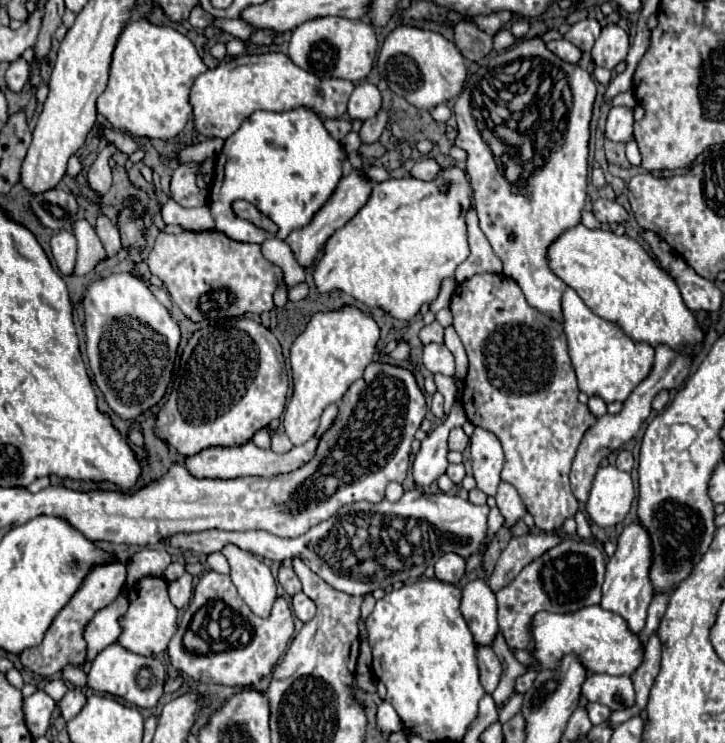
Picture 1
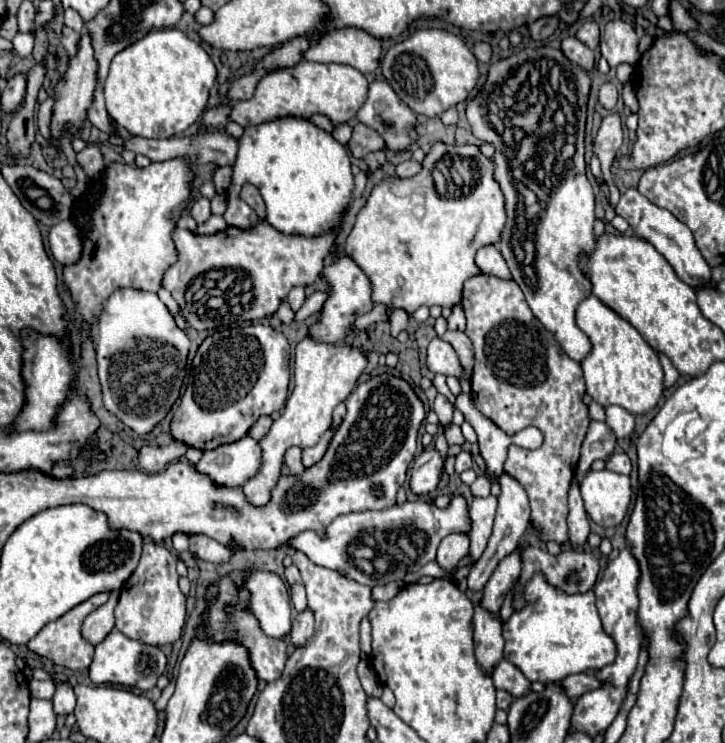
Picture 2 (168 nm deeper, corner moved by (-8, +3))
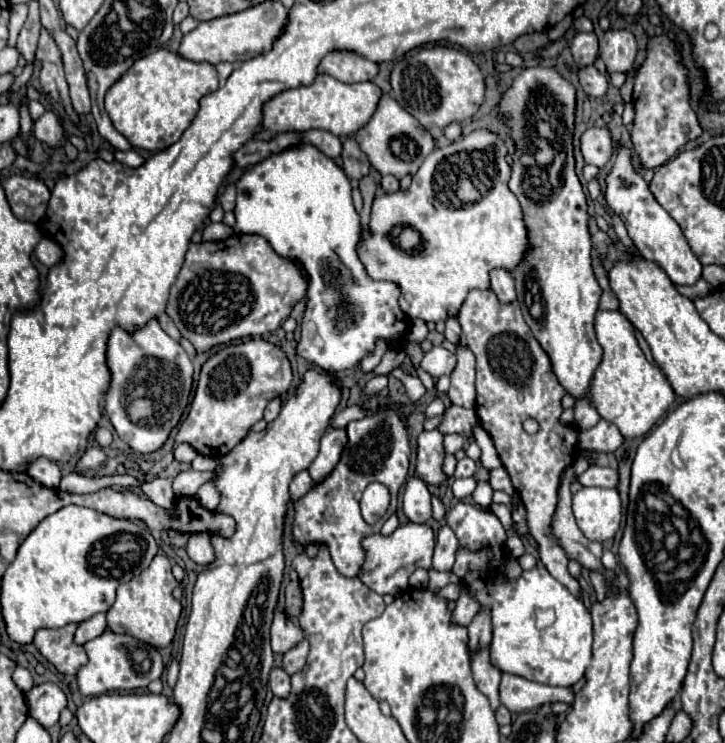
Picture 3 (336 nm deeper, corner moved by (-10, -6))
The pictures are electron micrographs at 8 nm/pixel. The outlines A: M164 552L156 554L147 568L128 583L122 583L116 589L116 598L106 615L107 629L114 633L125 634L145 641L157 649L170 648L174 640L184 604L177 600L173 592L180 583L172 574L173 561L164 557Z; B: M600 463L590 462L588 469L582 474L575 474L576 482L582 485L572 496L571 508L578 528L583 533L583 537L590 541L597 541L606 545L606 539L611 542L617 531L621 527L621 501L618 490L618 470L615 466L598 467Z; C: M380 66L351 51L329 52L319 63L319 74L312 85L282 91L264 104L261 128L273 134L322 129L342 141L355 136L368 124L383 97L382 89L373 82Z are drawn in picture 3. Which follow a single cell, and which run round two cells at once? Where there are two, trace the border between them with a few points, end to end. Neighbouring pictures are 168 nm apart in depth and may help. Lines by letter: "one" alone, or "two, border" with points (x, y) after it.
A: one
B: two, border (582, 487), (602, 486), (614, 488)
C: two, border (319, 74), (330, 74), (347, 83), (368, 80), (372, 82)

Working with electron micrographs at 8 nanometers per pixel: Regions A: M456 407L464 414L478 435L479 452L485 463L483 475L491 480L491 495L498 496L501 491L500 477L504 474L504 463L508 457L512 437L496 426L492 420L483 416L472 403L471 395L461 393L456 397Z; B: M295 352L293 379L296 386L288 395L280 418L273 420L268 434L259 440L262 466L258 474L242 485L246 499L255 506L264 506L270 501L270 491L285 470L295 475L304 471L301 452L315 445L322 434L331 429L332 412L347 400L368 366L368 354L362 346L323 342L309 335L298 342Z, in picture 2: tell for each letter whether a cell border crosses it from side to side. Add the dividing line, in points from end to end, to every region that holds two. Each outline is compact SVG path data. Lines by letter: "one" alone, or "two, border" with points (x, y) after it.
A: one
B: two, border (302, 449), (297, 445), (292, 445), (284, 452), (282, 462), (285, 469)

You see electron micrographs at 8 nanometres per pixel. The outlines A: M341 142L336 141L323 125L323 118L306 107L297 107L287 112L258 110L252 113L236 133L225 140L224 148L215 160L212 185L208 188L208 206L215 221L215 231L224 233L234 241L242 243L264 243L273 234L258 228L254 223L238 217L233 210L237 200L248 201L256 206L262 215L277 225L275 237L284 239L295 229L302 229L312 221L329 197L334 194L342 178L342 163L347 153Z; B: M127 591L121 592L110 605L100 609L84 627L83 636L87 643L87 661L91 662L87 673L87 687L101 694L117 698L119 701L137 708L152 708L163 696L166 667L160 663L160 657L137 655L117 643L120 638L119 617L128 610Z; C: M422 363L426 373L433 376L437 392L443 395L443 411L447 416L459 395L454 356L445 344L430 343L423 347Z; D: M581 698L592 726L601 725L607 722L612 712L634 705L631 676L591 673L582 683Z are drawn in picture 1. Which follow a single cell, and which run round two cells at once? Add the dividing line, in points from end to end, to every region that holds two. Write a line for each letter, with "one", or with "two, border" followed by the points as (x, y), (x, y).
A: one
B: two, border (116, 642), (108, 644), (91, 662)
C: two, border (432, 375), (434, 373), (441, 373), (449, 376), (457, 387)
D: two, border (584, 701), (601, 702), (612, 711)

